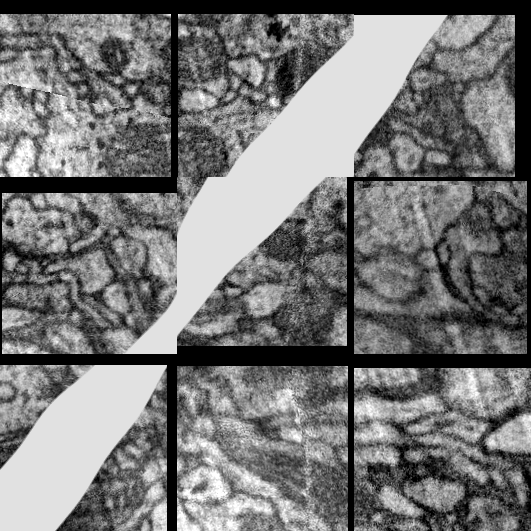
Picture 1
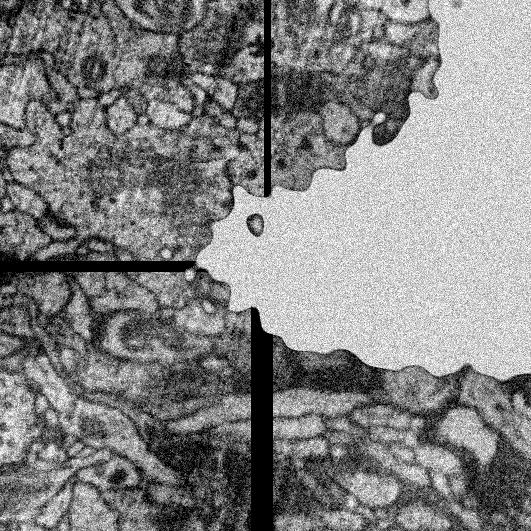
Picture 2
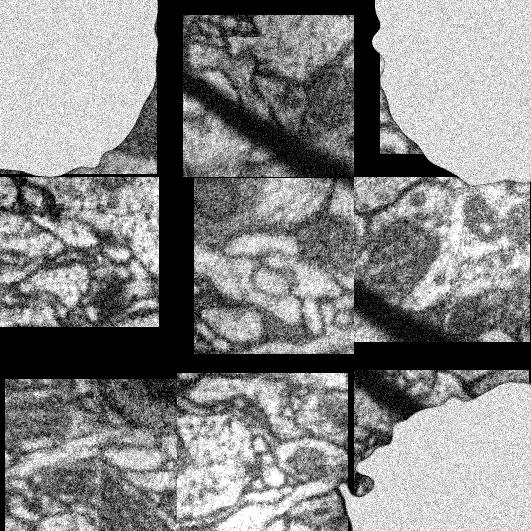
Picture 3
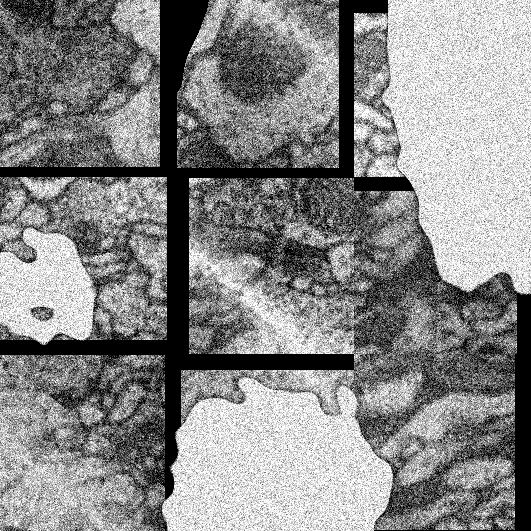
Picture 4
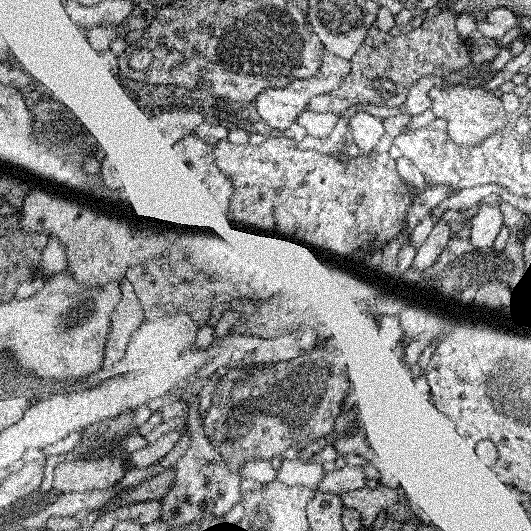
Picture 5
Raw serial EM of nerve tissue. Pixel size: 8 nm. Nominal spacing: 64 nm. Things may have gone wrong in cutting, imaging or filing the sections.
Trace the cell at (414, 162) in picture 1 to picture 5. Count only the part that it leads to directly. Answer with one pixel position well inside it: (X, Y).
(166, 129)

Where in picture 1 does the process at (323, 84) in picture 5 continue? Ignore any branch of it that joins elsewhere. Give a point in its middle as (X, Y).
(253, 71)

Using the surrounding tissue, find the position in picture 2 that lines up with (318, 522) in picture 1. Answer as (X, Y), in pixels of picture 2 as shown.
(229, 512)

